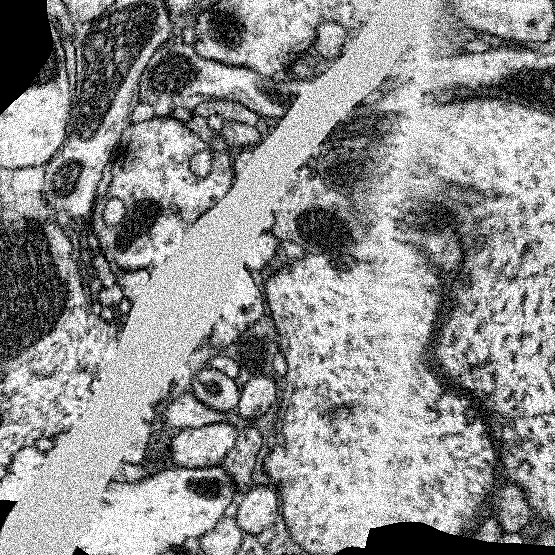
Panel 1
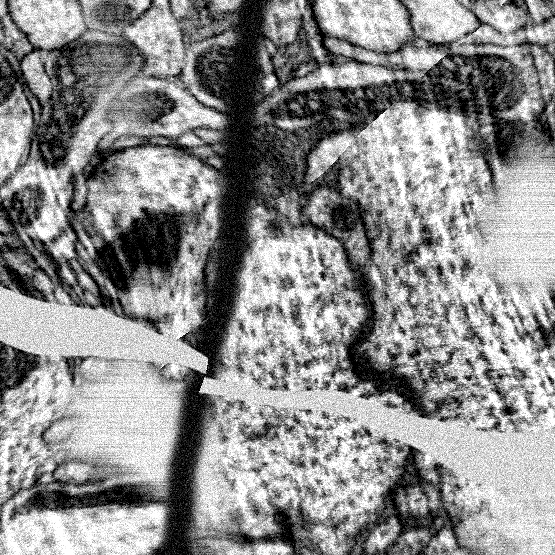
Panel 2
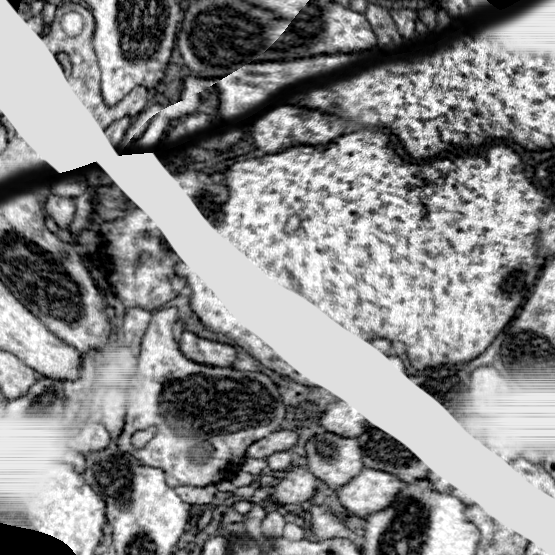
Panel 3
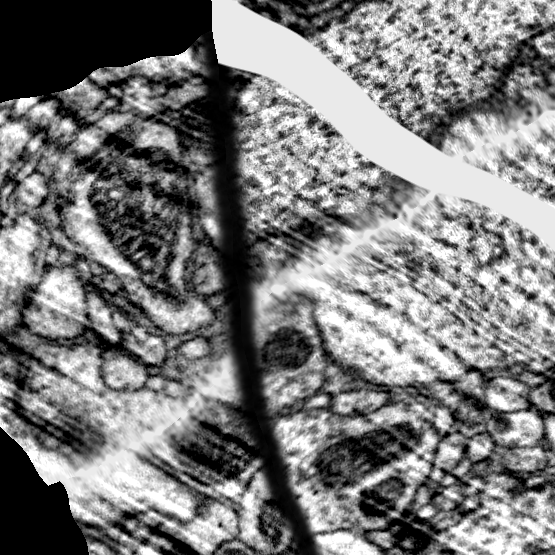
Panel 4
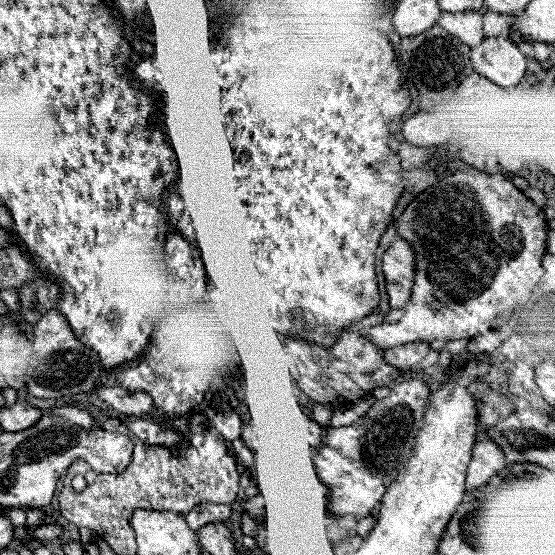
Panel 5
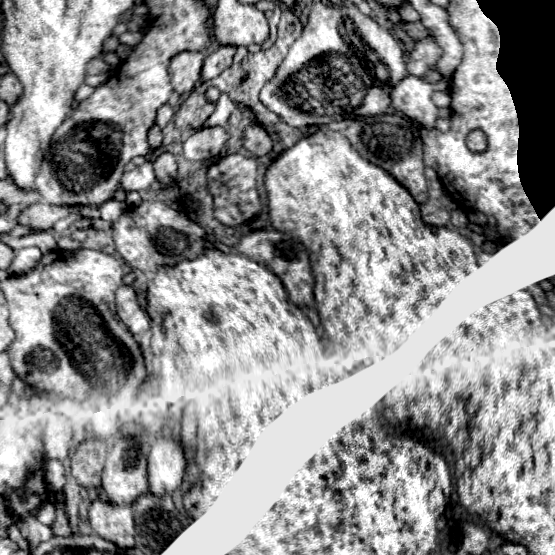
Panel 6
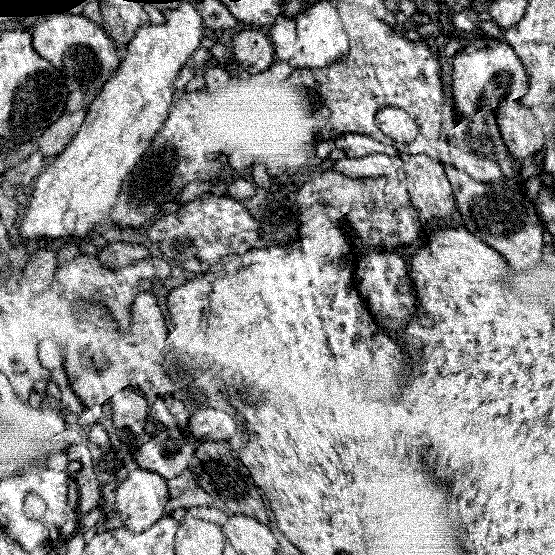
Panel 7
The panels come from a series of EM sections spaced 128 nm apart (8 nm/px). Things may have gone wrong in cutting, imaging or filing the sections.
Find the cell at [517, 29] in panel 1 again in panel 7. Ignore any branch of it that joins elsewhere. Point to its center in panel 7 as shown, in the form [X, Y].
[316, 39]

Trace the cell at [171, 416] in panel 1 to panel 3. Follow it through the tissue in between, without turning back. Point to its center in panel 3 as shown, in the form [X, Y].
[299, 485]

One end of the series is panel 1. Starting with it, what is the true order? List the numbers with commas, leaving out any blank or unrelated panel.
1, 2, 4, 6, 3, 5, 7

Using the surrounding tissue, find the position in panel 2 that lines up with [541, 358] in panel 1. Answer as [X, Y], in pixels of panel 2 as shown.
[483, 336]

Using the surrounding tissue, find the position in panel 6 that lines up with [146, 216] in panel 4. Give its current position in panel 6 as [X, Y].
[310, 91]

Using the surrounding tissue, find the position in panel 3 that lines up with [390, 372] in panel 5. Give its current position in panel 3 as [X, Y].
[126, 320]

